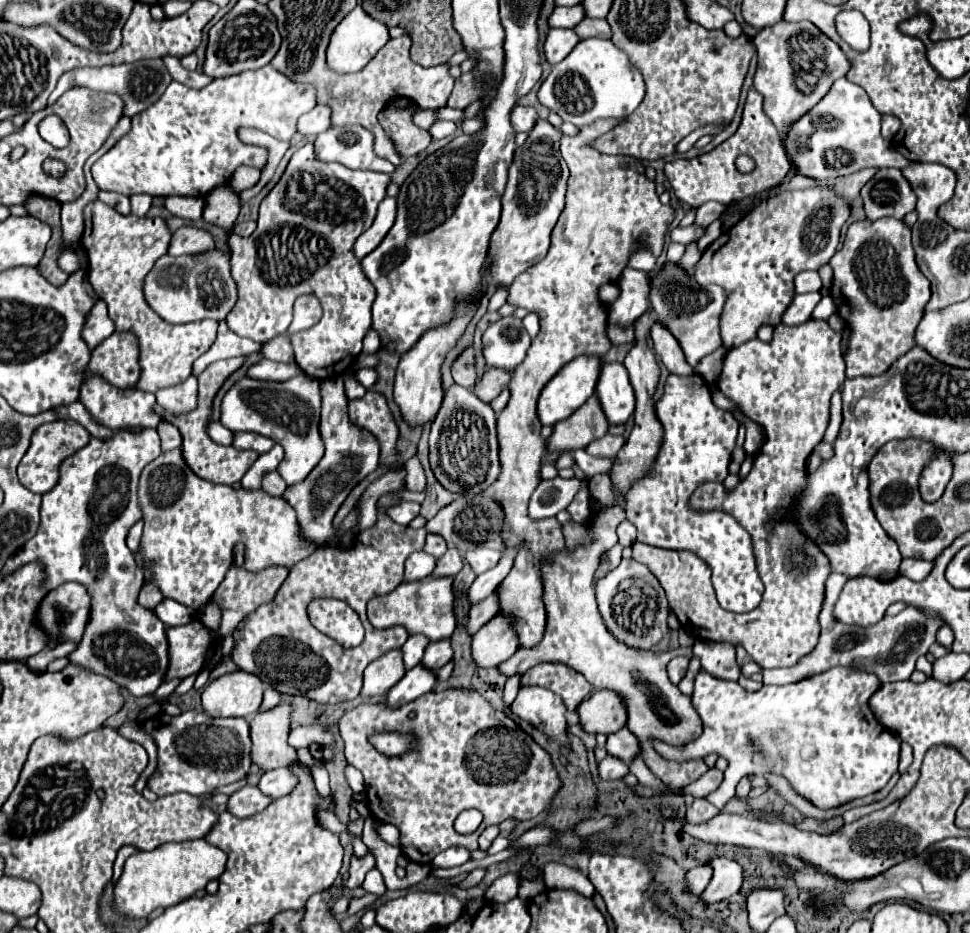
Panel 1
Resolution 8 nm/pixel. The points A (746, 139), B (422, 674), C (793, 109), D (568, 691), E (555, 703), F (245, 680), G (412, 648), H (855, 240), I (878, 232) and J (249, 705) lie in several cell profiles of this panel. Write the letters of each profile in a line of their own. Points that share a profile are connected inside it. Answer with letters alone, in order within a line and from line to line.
A
B
C
D
E
F J
G
H I

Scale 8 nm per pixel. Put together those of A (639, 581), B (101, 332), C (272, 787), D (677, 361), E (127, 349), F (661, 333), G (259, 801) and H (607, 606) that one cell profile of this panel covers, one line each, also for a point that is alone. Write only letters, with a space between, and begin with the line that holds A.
A H
B
C
D F
E
G

